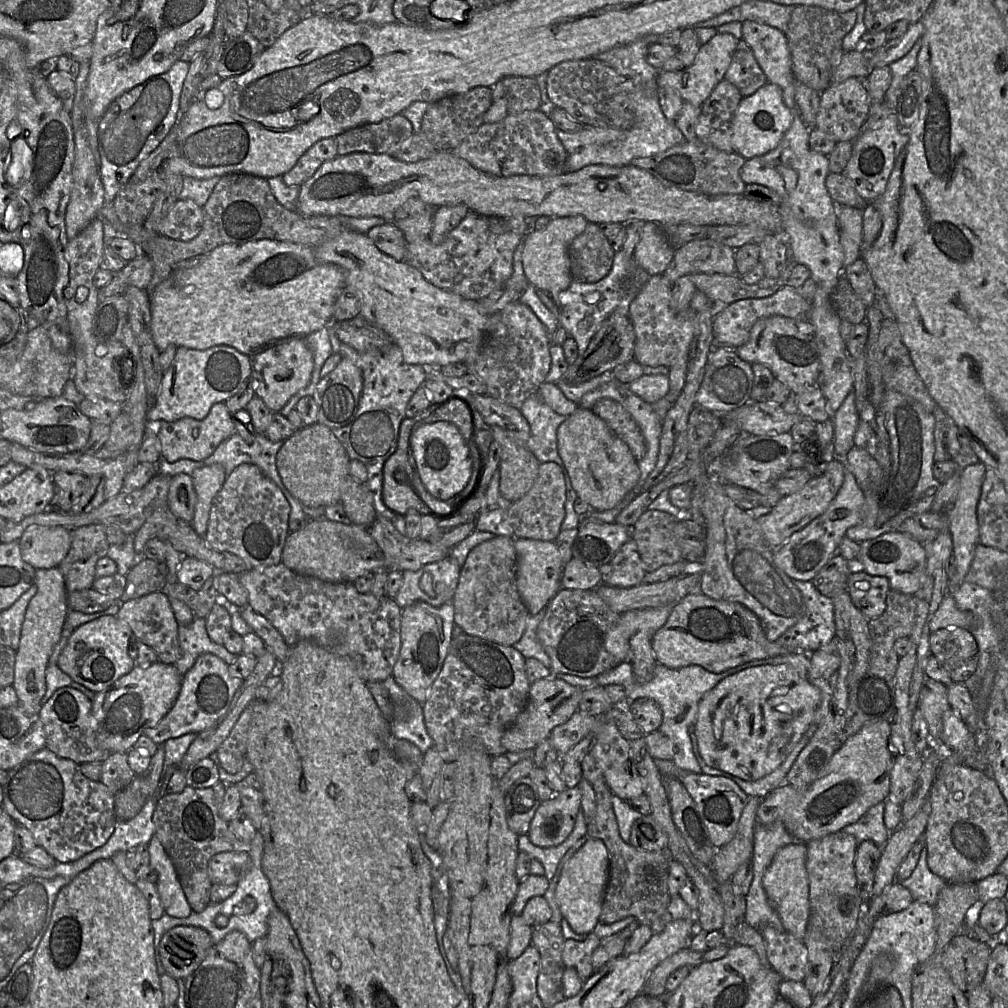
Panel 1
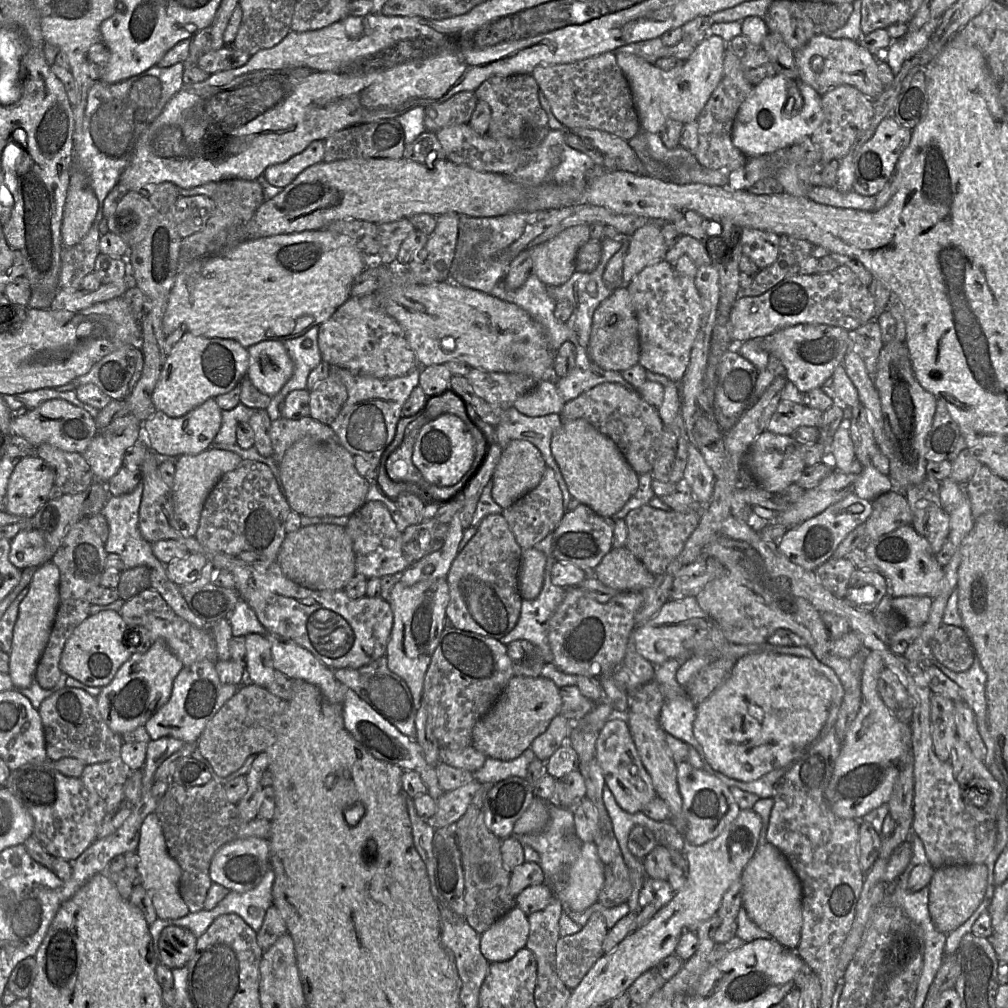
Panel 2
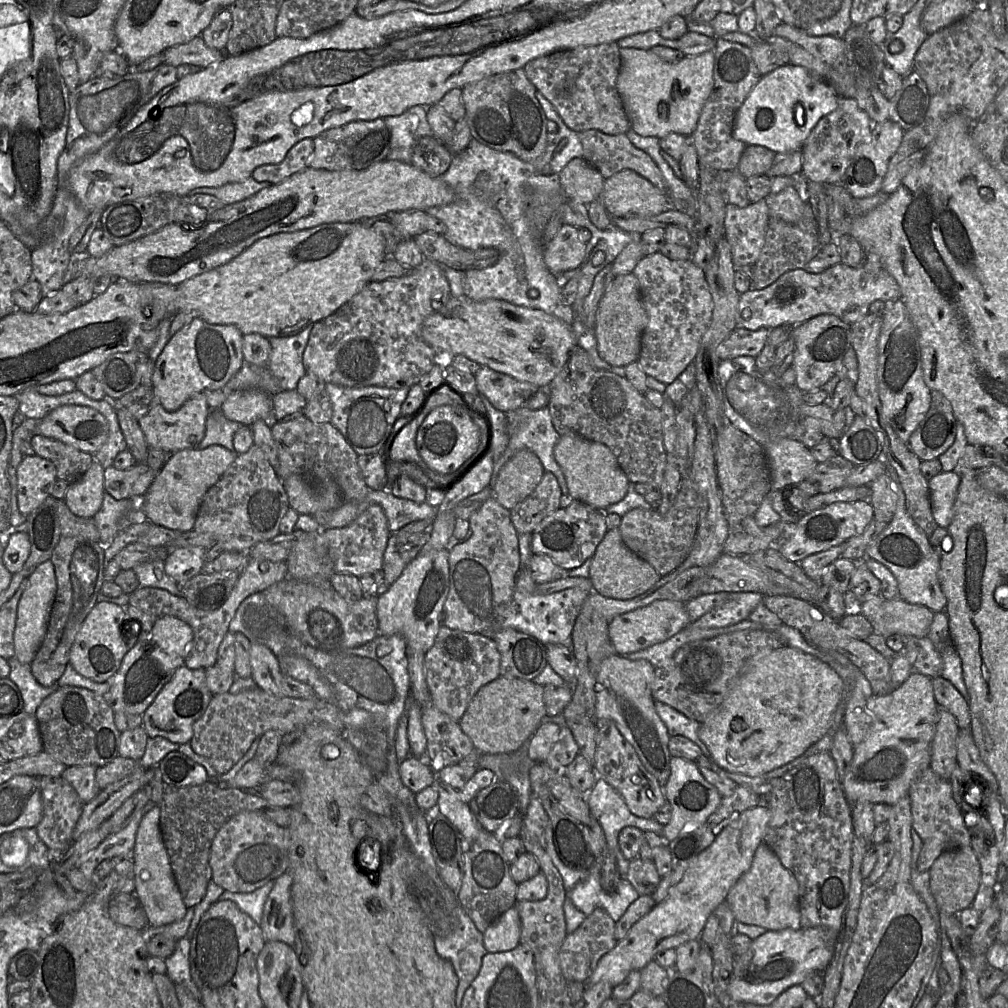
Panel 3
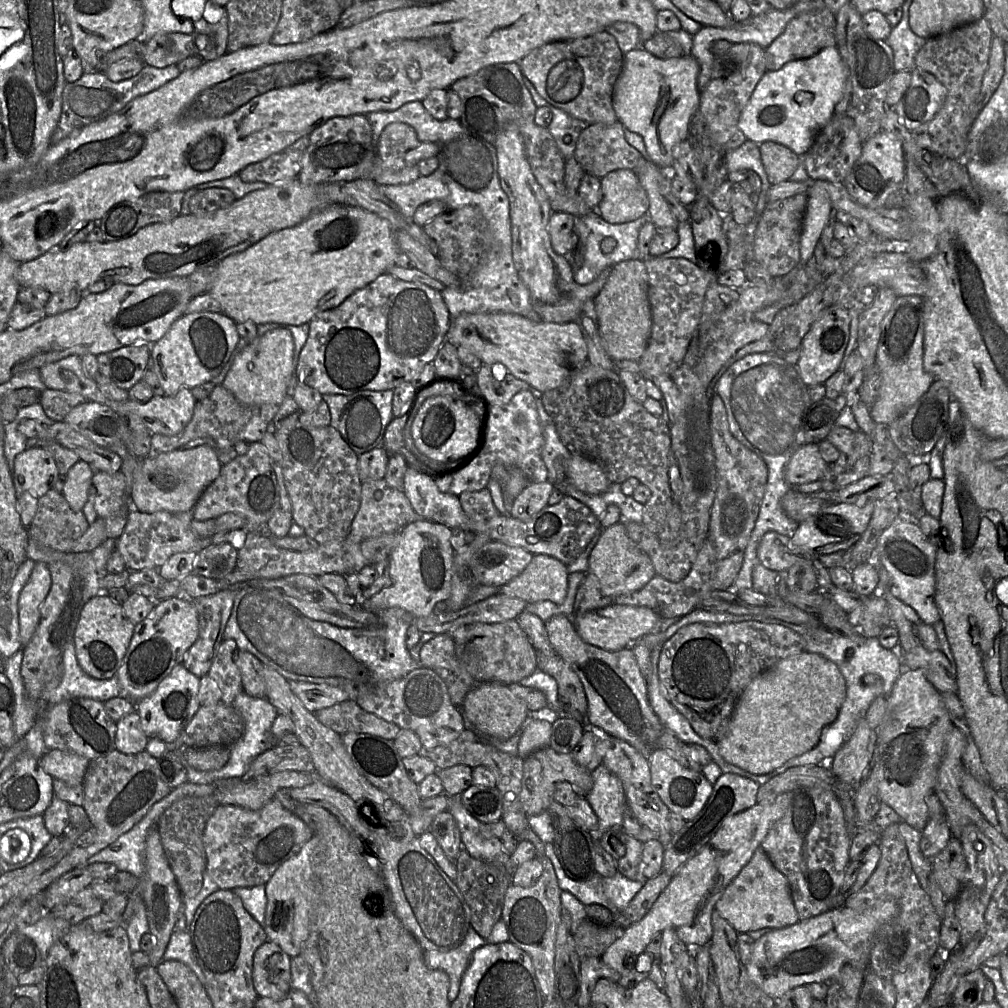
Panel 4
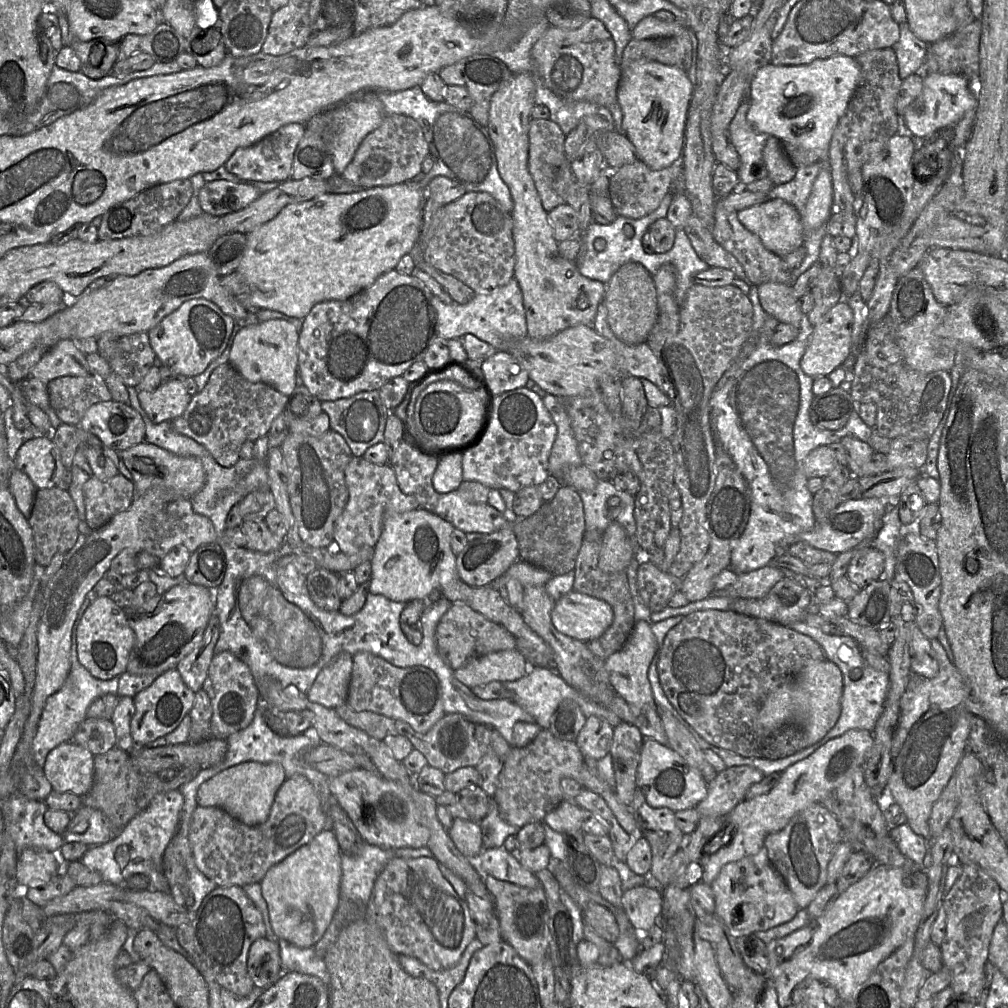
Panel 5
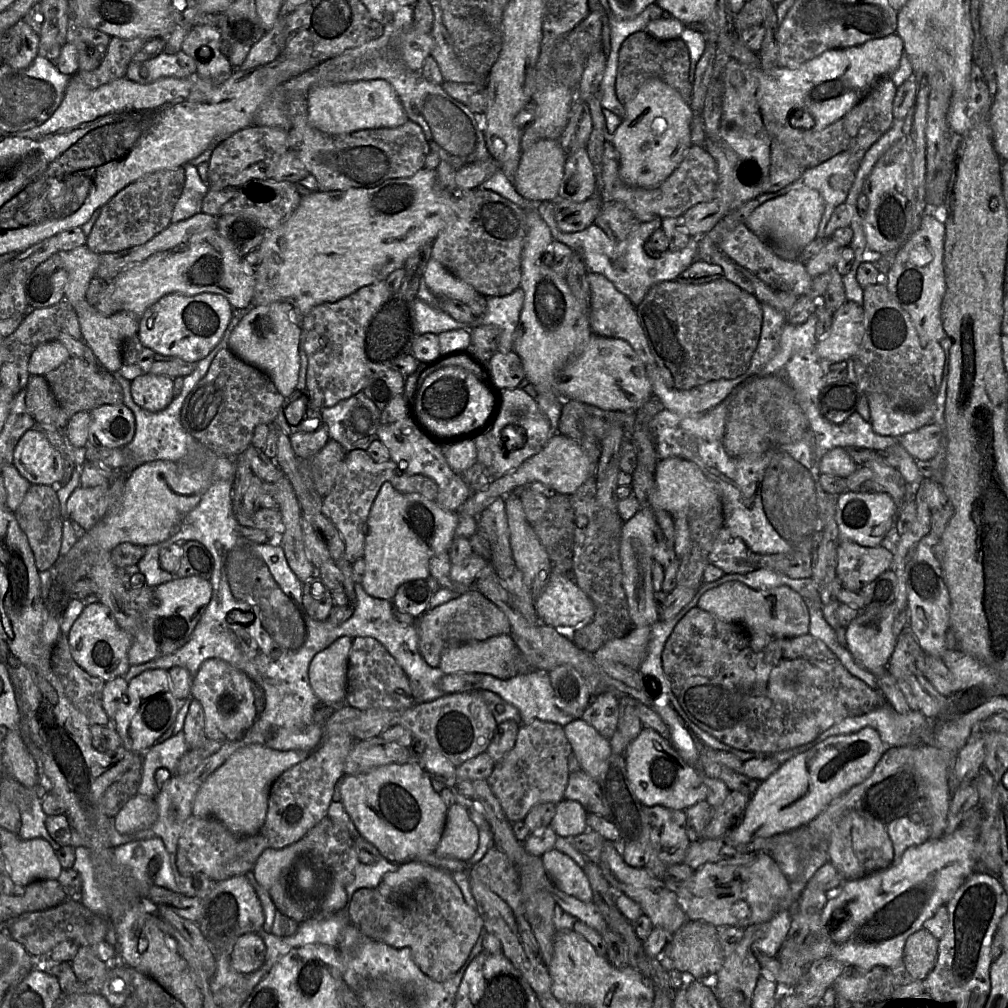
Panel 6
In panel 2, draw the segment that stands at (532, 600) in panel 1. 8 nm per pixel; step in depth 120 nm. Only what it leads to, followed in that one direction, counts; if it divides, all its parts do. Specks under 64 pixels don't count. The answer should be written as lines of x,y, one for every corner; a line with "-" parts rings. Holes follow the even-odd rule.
536,548
521,550
518,588
522,599
536,599
543,587
547,555

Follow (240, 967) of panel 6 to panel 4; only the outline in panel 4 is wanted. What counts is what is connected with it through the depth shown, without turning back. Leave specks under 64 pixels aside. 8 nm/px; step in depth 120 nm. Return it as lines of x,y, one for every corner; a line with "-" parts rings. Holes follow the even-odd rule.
267,940
255,951
253,984
259,997
275,1001
291,990
291,957
276,943

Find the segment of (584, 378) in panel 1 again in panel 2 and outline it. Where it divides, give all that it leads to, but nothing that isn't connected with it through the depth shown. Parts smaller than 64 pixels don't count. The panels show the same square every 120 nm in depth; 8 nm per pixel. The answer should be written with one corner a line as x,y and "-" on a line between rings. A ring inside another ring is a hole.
627,285
614,289
595,310
590,335
590,356
604,370
623,372
638,364
638,321

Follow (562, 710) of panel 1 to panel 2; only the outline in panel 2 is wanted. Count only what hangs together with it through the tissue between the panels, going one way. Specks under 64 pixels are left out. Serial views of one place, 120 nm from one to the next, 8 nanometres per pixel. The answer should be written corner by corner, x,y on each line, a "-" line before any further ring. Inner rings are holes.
514,676
489,712
475,725
473,746
486,757
513,760
546,731
553,718
560,714
561,705
560,688
552,680

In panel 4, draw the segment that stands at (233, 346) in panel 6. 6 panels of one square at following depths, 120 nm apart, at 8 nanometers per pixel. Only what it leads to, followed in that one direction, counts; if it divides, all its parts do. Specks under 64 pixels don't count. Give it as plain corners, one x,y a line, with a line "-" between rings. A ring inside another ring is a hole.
278,327
240,345
236,358
224,382
237,400
247,405
274,404
280,406
288,396
290,380
296,375
294,364
295,341
287,327

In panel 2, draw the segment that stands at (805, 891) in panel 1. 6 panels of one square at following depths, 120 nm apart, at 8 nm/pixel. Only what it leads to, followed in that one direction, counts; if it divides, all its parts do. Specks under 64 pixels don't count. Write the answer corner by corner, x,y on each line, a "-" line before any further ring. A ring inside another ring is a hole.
770,842
759,844
741,873
742,907
749,919
784,947
798,948
802,929
802,887
785,855

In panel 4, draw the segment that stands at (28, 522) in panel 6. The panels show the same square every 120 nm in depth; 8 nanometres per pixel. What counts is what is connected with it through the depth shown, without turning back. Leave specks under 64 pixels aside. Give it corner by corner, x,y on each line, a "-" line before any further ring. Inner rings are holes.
54,488
38,498
37,511
28,535
56,551
69,552
90,526
82,511
74,511

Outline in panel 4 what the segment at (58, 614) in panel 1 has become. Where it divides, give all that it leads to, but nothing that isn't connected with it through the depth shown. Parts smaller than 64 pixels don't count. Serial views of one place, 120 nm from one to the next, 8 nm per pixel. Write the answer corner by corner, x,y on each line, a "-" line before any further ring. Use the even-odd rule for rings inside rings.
36,562
29,580
20,592
18,601
22,646
26,646
35,633
40,620
40,608
50,591
51,583
48,564

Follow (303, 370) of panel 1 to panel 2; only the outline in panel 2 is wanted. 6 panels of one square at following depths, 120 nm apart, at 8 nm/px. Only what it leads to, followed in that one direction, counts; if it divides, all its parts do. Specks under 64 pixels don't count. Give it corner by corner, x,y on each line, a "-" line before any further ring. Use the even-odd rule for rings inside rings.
262,341
247,348
247,377
268,396
277,395
294,373
294,363
282,341

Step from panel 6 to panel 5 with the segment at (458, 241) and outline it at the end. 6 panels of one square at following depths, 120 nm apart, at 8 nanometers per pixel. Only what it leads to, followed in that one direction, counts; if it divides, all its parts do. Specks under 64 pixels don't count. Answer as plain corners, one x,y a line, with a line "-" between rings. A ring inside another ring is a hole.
466,192
445,205
429,239
424,259
431,266
454,276
477,294
488,294
514,277
515,249
511,213
487,192

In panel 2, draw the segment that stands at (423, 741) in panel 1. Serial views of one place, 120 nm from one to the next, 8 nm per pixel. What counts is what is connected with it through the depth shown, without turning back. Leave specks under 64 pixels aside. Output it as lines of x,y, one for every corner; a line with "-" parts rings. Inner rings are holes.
387,655
360,668
333,670
333,674
339,682
350,688
372,711
387,720
403,735
416,740
416,704
406,682
388,668

